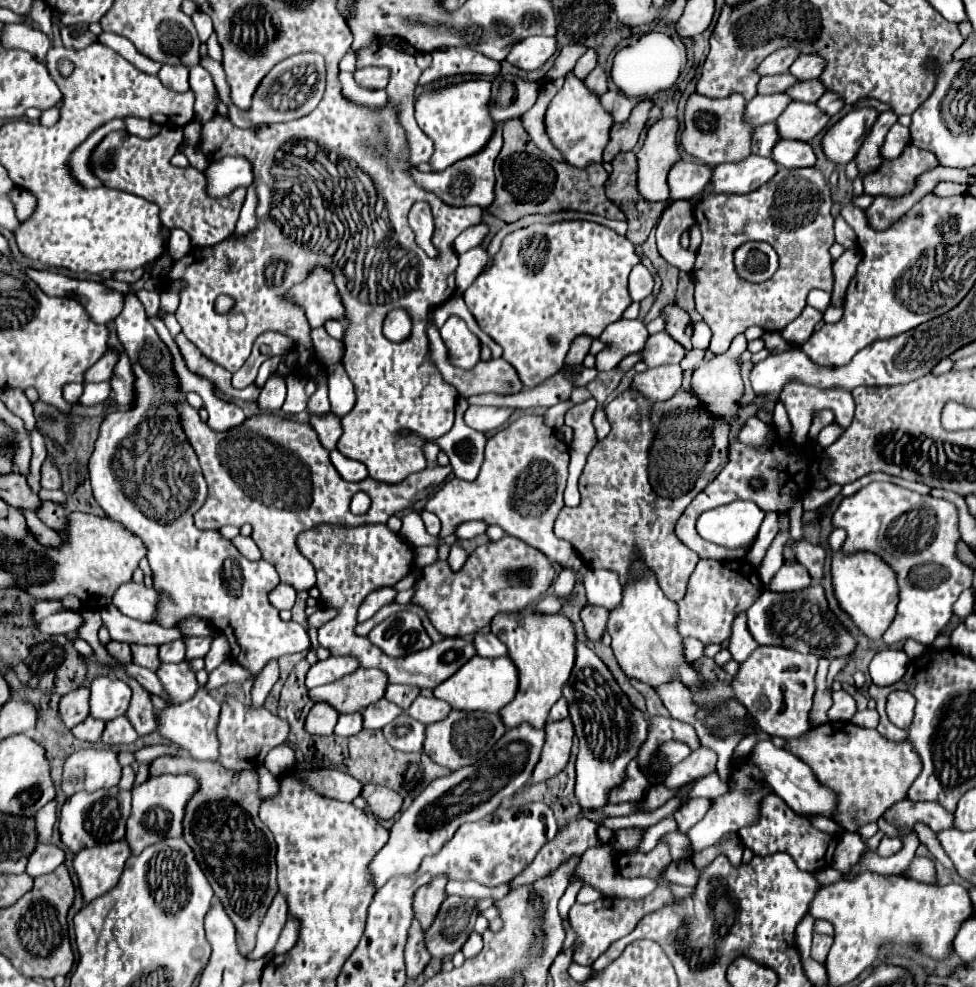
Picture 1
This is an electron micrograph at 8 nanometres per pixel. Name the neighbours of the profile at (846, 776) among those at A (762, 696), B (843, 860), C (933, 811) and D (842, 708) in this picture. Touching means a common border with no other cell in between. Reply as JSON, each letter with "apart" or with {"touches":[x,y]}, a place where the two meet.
{"A":{"touches":[799,737]},"B":{"touches":[850,832]},"C":{"touches":[892,805]},"D":{"touches":[840,720]}}

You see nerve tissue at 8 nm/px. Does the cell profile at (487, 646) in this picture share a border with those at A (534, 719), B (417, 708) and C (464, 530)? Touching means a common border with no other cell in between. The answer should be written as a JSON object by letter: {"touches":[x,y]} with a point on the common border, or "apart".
{"A":{"touches":[500,641]},"B":"apart","C":"apart"}

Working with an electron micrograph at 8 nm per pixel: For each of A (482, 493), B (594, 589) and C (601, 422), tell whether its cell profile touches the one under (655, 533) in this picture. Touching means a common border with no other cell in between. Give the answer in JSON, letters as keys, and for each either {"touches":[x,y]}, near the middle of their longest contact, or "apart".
{"A":{"touches":[565,539]},"B":{"touches":[607,569]},"C":{"touches":[608,423]}}

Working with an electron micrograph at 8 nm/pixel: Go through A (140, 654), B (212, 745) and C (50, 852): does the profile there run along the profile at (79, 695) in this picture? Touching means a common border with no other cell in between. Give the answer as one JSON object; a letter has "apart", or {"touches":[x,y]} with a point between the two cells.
{"A":"apart","B":"apart","C":"apart"}

